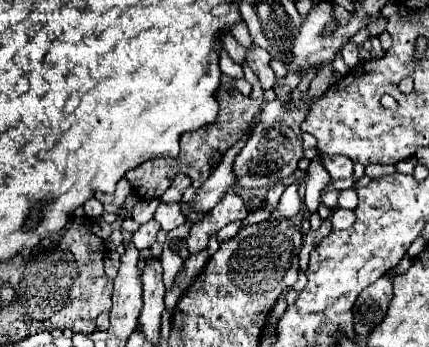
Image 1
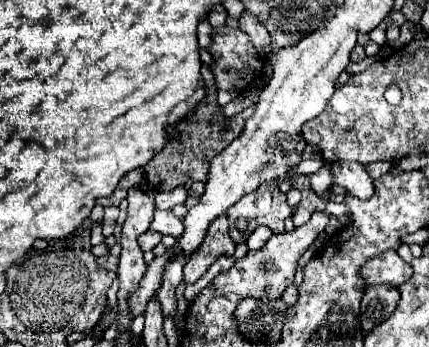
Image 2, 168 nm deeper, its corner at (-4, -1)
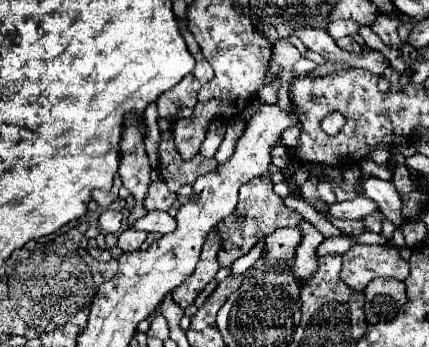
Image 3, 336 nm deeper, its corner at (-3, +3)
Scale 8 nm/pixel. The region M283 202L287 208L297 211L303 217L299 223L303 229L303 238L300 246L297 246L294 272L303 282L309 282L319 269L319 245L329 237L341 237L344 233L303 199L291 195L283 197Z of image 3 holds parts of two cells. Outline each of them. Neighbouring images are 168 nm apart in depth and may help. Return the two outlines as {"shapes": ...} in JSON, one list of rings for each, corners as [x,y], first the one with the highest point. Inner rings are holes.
{"shapes":[[[[291,195],[285,198],[283,197],[283,202],[287,208],[292,209],[292,211],[297,211],[303,217],[303,220],[307,220],[319,233],[322,233],[326,239],[344,235],[339,228],[336,228],[328,219],[325,219],[323,215],[315,211],[310,203],[307,203],[303,199]]],[[[307,220],[300,221],[299,226],[303,229],[303,238],[297,246],[294,272],[303,282],[309,282],[319,269],[317,249],[326,238]]]]}

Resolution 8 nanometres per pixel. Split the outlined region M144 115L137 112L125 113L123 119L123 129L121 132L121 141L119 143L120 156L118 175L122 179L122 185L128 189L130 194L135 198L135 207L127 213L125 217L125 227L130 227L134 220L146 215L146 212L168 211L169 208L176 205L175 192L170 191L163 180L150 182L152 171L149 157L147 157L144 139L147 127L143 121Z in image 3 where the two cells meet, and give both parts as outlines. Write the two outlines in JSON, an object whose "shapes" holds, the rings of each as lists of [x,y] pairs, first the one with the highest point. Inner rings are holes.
{"shapes":[[[[137,112],[125,113],[119,143],[118,175],[122,179],[122,185],[135,198],[135,207],[125,217],[125,227],[130,227],[134,220],[146,215],[142,203],[150,185],[152,168],[143,143],[147,131],[143,118],[144,115]]],[[[163,180],[154,181],[154,183],[150,182],[142,208],[145,208],[146,212],[167,212],[169,208],[176,205],[176,197],[175,192],[170,191]]]]}

